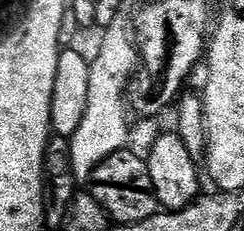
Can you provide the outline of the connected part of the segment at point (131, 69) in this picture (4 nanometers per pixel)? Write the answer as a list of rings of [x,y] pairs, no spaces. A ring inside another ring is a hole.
[[[117,25],[107,28],[103,35],[100,52],[97,53],[96,59],[94,55],[91,60],[90,101],[86,105],[86,117],[82,117],[82,125],[78,125],[76,132],[70,136],[72,168],[76,174],[77,184],[80,185],[87,184],[91,180],[94,169],[102,161],[106,161],[106,157],[129,146],[130,111],[126,106],[126,92],[129,90],[130,80],[138,71],[137,45],[127,26],[124,28],[123,25]]]

